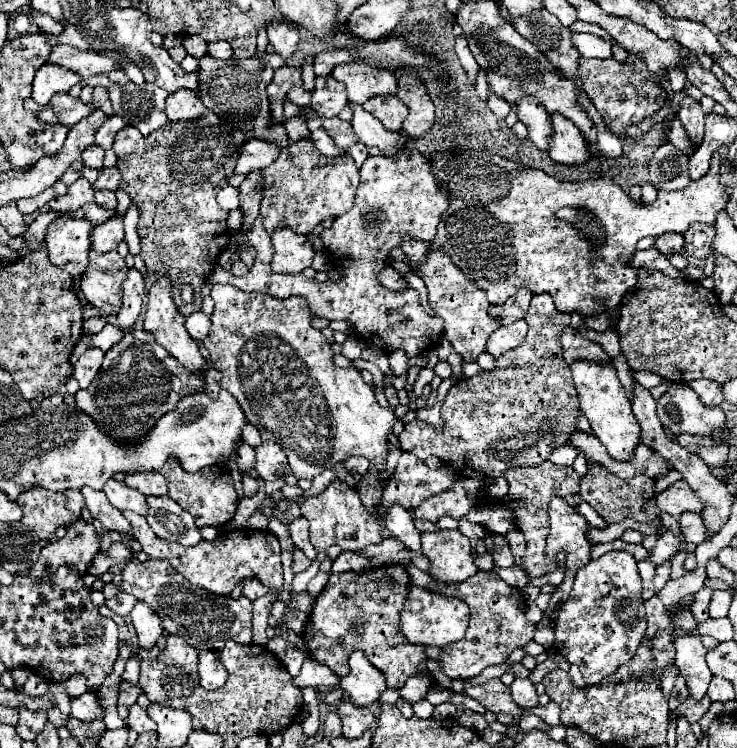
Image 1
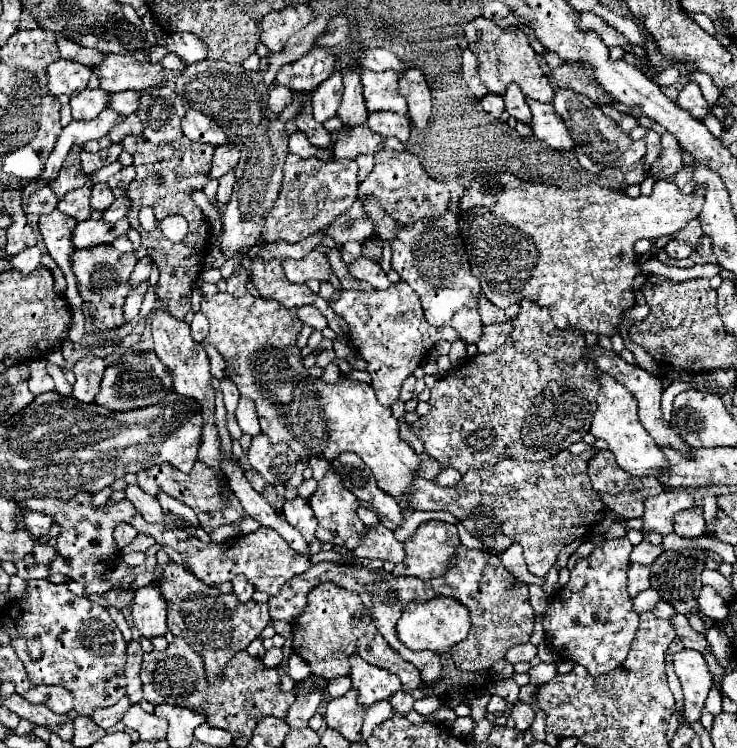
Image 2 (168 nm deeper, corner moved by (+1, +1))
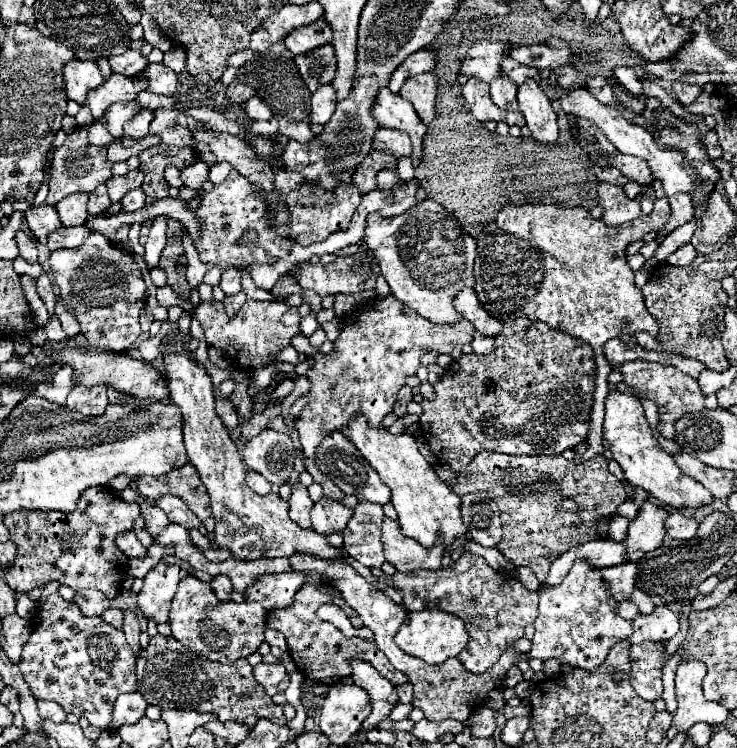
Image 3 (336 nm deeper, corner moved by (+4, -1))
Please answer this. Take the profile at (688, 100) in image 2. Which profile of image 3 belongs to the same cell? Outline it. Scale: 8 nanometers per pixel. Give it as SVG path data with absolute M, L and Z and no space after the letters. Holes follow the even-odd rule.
M674 82L674 96L684 104L690 106L696 102L696 98L702 94L702 88L698 84L684 84L684 82Z

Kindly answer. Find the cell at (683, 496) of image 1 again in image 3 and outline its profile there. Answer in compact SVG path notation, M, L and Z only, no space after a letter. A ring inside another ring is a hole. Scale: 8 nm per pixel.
M650 500L642 504L636 520L632 520L628 526L628 538L624 542L626 552L628 552L626 558L630 562L636 562L646 552L662 546L662 540L666 536L666 528L664 528L666 518L668 518L666 508L656 506Z

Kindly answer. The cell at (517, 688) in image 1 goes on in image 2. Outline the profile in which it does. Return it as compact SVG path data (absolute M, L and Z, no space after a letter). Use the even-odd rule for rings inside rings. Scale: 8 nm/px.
M519 702L519 704L515 704L515 706L513 706L511 718L515 720L515 730L517 730L517 732L525 732L525 730L531 726L531 722L533 722L535 714L533 714L533 710L531 710L531 706L529 706L529 704Z

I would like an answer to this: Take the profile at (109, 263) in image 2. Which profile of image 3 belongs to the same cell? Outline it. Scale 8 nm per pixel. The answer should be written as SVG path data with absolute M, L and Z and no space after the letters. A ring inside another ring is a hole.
M94 232L80 248L52 252L50 266L62 304L74 312L92 348L122 352L136 344L142 334L138 314L146 306L146 284L132 254L118 250L106 236Z

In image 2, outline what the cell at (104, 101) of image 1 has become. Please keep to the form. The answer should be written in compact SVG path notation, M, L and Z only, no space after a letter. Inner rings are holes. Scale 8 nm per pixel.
M117 92L117 94L111 94L111 108L113 110L119 110L121 114L129 116L129 114L135 114L135 110L139 108L139 92Z

